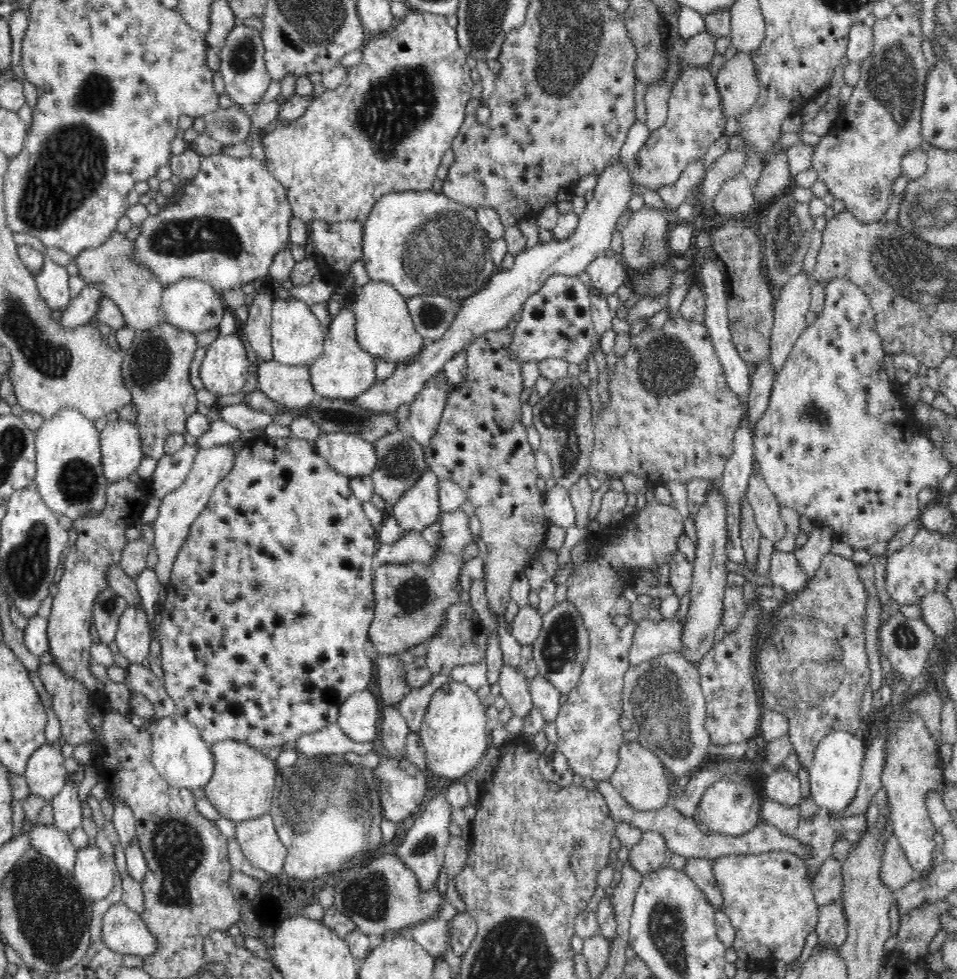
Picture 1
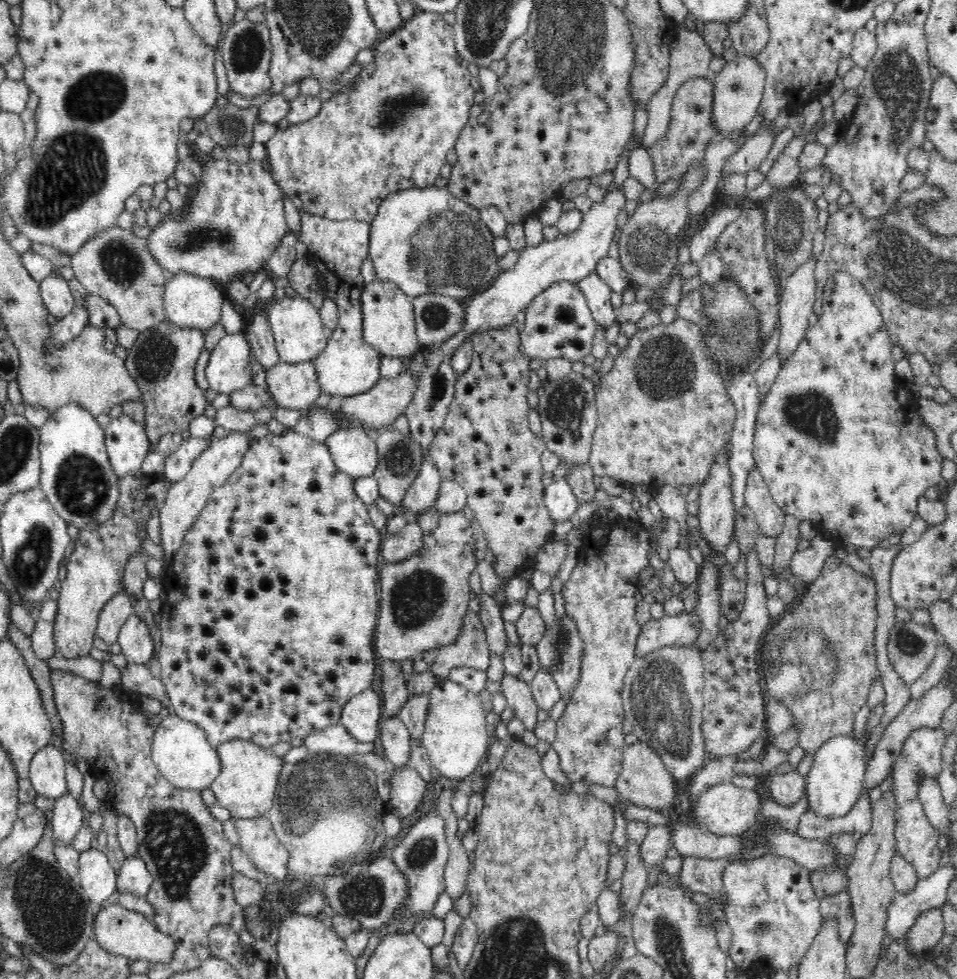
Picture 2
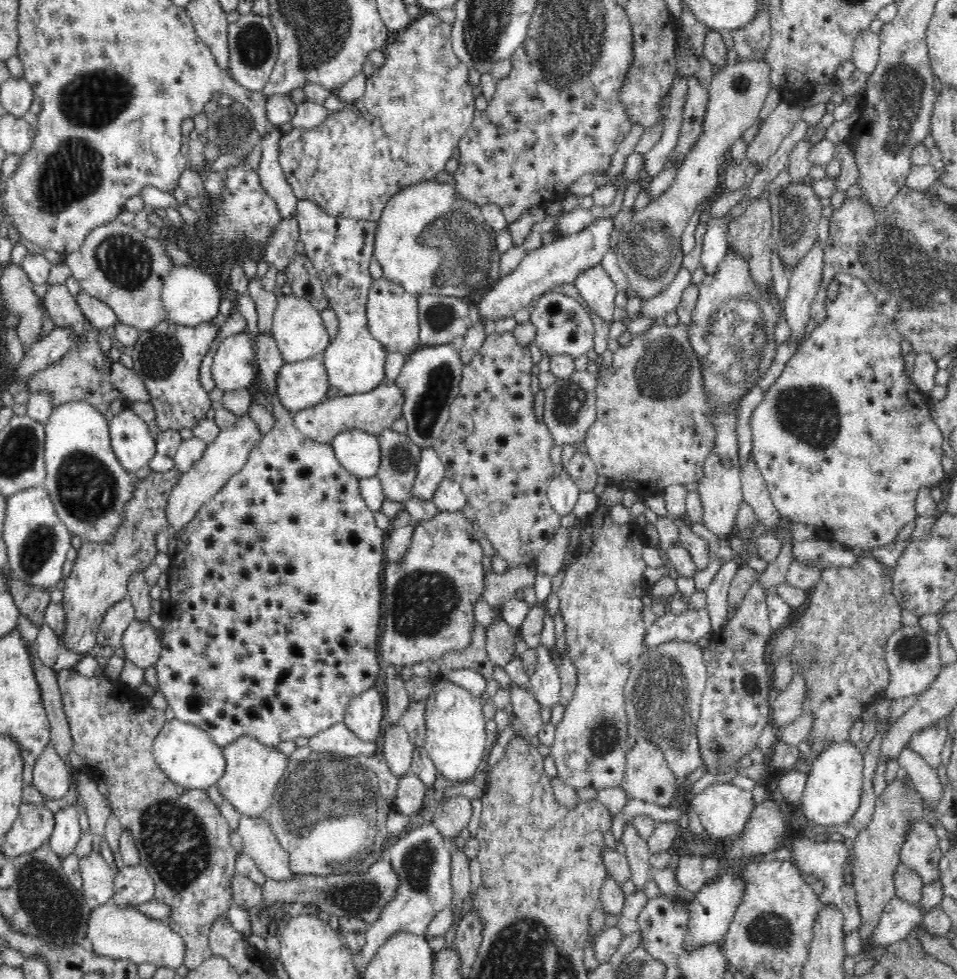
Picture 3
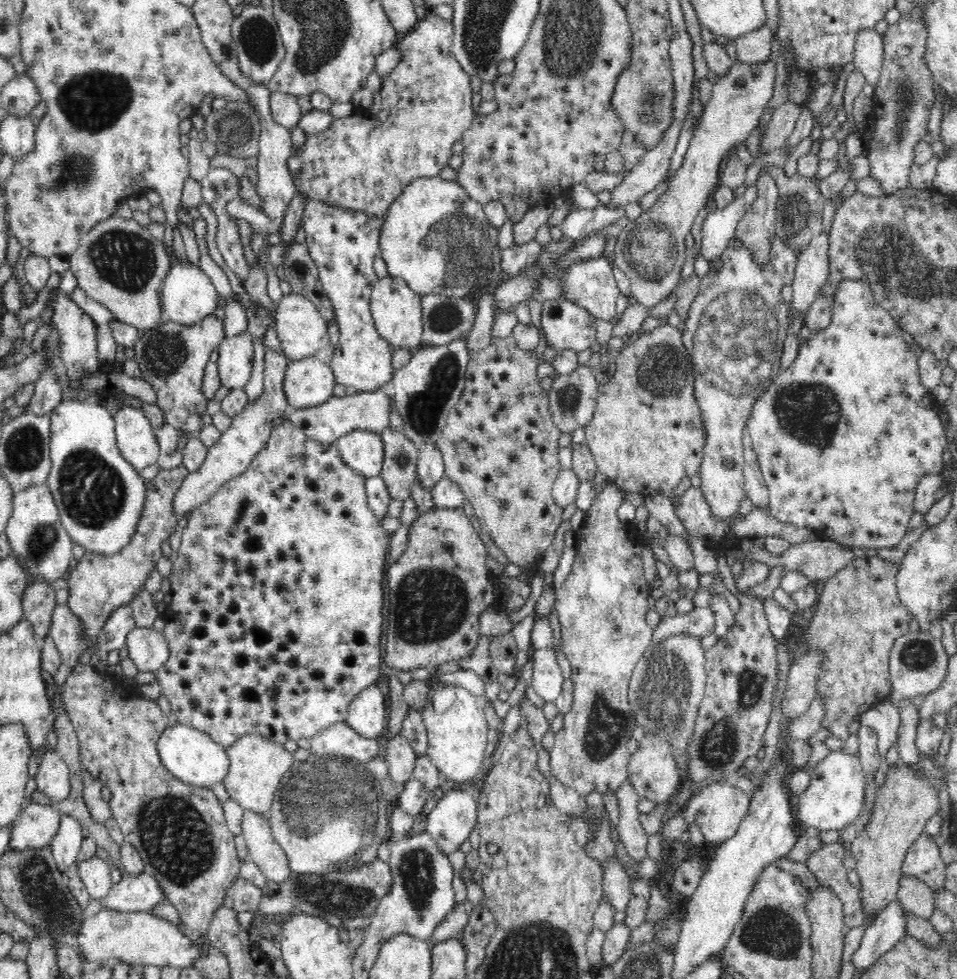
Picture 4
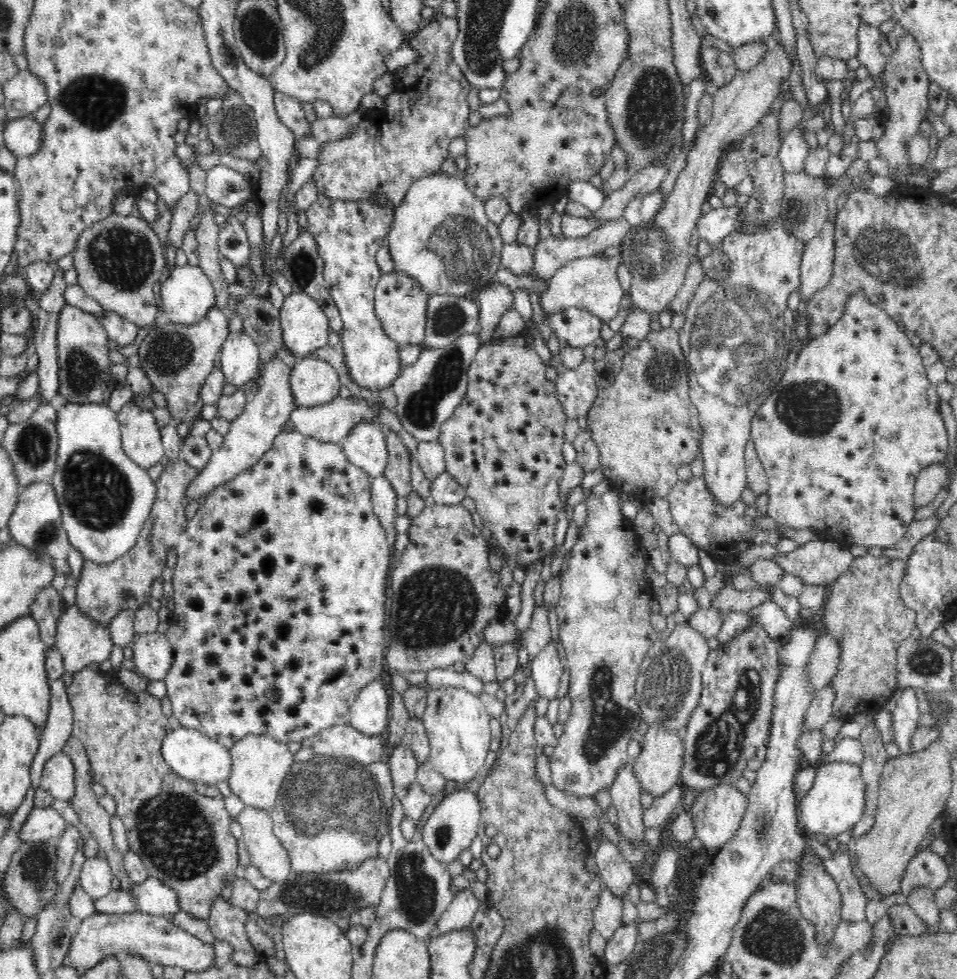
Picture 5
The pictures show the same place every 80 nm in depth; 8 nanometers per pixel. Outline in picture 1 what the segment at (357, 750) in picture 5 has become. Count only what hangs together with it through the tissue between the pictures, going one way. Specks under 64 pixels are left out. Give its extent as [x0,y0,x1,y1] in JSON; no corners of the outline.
[294,723,372,757]

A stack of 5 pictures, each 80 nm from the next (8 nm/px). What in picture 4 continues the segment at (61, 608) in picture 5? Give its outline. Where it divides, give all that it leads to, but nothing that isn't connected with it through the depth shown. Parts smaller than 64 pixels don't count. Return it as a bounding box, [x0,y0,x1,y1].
[22,581,56,639]

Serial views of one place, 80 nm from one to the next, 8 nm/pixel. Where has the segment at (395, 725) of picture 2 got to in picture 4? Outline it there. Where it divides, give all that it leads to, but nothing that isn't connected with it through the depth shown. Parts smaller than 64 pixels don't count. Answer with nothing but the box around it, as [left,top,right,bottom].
[384,733,417,786]

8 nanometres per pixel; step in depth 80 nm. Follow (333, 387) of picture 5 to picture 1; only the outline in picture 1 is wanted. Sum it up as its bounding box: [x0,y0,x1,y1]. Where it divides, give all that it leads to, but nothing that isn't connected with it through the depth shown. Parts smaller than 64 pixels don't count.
[257,362,317,409]

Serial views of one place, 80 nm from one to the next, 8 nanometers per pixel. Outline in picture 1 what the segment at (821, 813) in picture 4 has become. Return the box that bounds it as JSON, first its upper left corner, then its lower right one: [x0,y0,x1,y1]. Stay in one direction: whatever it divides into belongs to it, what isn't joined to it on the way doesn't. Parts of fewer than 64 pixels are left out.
[809,730,867,813]

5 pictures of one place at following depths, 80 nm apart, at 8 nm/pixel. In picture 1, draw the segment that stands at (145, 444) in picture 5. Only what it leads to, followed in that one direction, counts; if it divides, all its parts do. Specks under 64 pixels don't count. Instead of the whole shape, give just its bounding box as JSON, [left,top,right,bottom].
[100,418,145,484]

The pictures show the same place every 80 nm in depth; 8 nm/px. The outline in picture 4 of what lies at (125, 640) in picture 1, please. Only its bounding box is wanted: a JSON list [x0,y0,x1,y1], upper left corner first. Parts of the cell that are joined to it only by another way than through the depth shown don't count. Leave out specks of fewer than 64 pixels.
[126,626,168,673]

